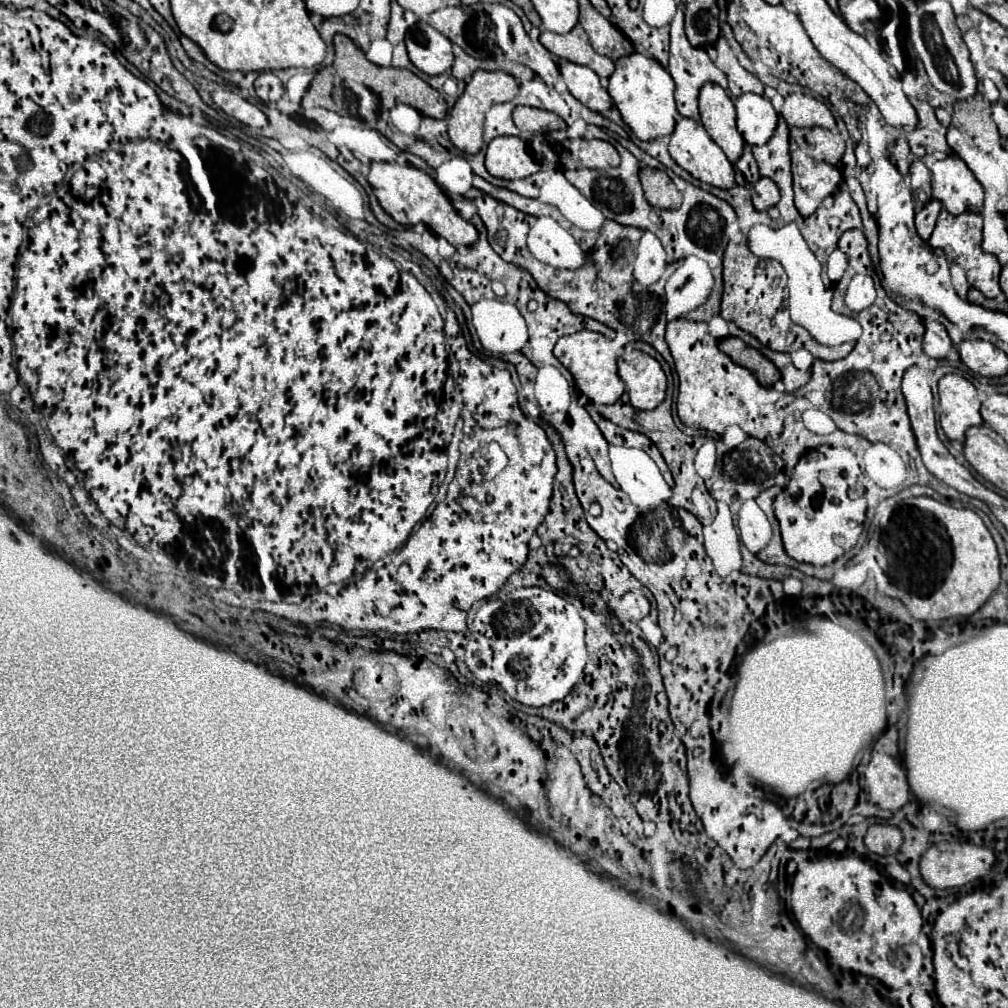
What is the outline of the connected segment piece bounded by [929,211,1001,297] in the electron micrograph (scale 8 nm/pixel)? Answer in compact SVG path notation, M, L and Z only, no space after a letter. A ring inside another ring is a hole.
M941 211L937 227L929 239L929 245L943 249L943 253L947 255L949 261L959 263L967 273L969 285L979 289L985 297L997 297L1001 293L1001 289L999 289L1001 265L999 265L995 255L985 253L981 249L981 217L979 217L979 213L965 211L961 215L951 215L947 211Z

